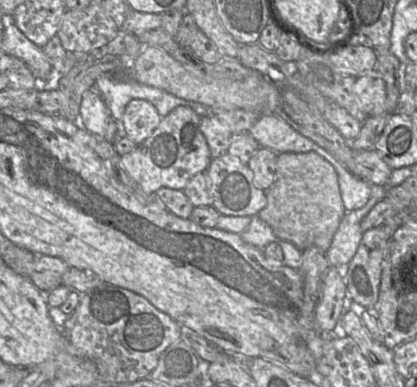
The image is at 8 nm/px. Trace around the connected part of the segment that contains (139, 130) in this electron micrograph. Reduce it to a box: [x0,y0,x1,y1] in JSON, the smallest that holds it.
[121,99,161,144]

